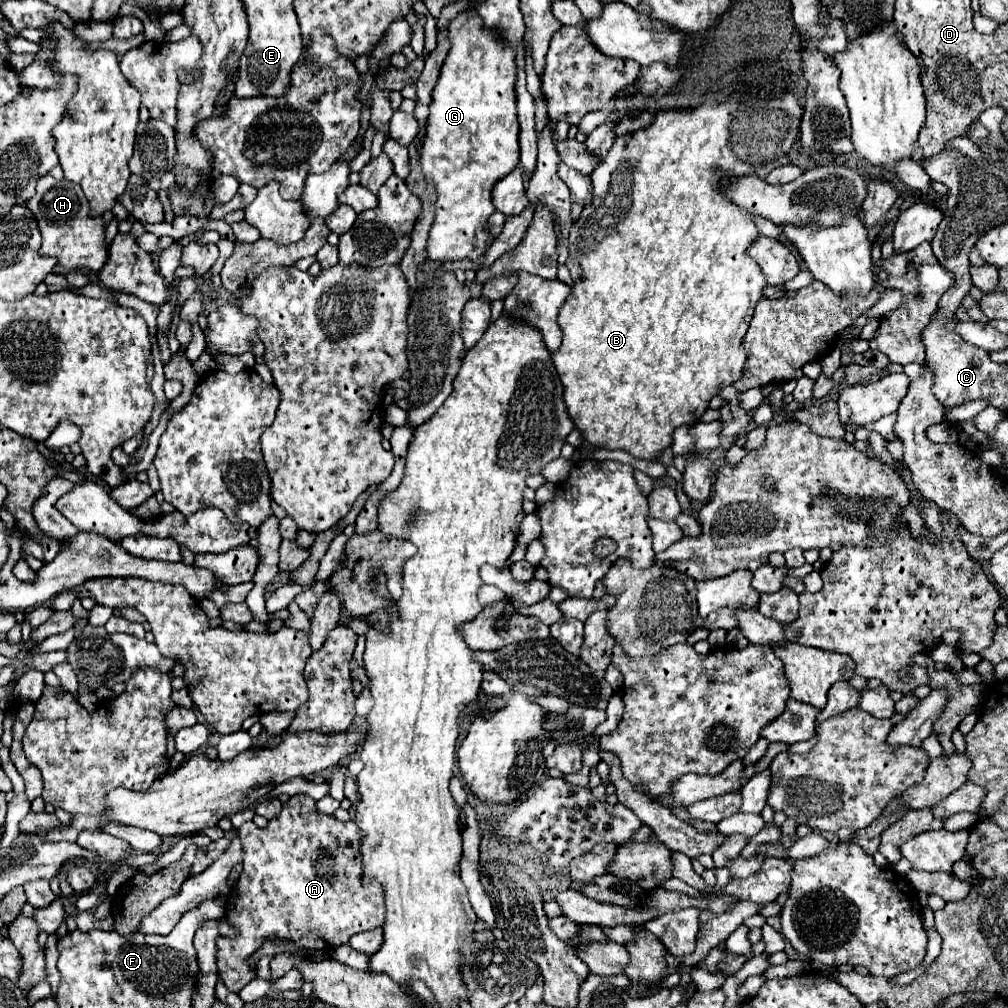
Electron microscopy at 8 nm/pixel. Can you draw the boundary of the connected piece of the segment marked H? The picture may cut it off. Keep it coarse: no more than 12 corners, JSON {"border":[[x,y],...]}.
{"border":[[52,175],[26,201],[40,255],[100,271],[104,221],[82,189]]}

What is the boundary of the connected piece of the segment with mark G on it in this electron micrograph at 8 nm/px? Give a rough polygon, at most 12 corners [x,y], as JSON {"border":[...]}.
{"border":[[448,27],[422,171],[426,259],[476,261],[520,163],[516,51]]}

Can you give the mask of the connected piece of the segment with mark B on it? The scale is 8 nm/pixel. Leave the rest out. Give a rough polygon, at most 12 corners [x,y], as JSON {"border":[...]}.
{"border":[[744,99],[616,137],[552,353],[646,461],[740,379]]}

